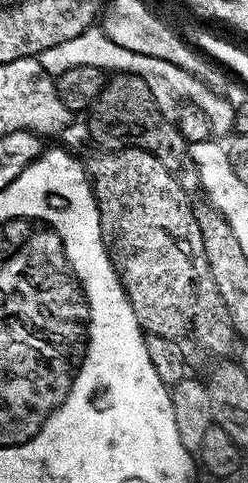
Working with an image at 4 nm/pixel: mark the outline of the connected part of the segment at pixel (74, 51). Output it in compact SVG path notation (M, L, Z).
M98 28L86 30L80 36L63 43L62 46L44 48L41 54L37 55L37 60L51 76L61 74L64 63L72 66L92 64L103 72L121 72L140 76L144 80L144 84L148 84L156 104L163 112L173 111L181 104L182 94L194 94L194 90L198 90L198 83L202 80L199 78L197 82L194 82L197 78L195 74L180 69L176 64L168 64L168 60L156 60L152 56L144 56L140 52L128 52L128 48L120 48L120 44L116 44Z

